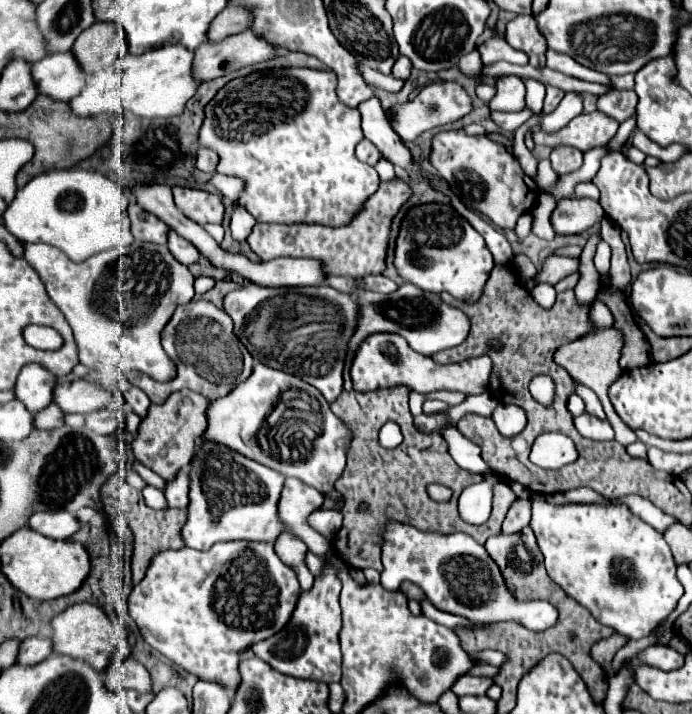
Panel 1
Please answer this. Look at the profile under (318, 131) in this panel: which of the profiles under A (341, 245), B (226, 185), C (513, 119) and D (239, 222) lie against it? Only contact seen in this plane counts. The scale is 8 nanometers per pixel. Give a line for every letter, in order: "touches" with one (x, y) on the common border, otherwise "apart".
A: touches (322, 223)
B: touches (237, 177)
C: apart
D: touches (248, 211)

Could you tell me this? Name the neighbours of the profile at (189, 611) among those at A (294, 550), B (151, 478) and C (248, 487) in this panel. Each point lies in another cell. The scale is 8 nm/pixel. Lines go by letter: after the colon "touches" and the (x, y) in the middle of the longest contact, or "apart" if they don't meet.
A: touches (288, 566)
B: apart
C: touches (228, 541)

